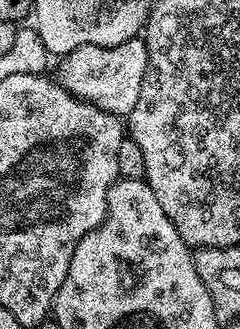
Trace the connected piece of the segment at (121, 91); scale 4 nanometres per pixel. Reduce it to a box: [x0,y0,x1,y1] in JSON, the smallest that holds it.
[56,37,150,117]

